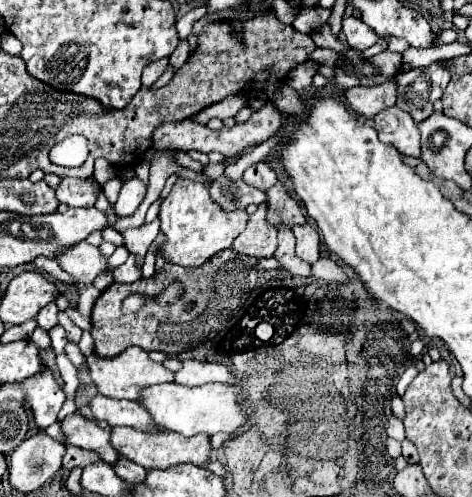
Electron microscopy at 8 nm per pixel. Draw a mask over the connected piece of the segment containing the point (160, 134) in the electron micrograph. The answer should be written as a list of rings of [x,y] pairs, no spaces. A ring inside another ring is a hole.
[[[267,100],[263,104],[263,108],[259,108],[257,112],[253,112],[253,116],[243,122],[243,124],[235,124],[233,128],[221,128],[221,130],[211,130],[207,126],[195,124],[191,120],[183,120],[183,122],[167,122],[163,126],[159,126],[159,130],[155,130],[155,142],[153,142],[153,150],[161,150],[161,148],[173,148],[173,150],[201,150],[201,152],[221,152],[223,156],[231,156],[231,154],[239,154],[241,150],[249,148],[249,146],[257,146],[261,142],[265,142],[267,138],[275,136],[279,132],[283,124],[283,112],[271,102]]]

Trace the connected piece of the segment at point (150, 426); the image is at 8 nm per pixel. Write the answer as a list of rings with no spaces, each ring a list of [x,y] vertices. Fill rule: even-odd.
[[[95,394],[87,400],[87,406],[91,408],[93,416],[97,420],[107,420],[109,426],[131,426],[139,430],[159,430],[159,426],[153,424],[147,410],[133,400],[119,400],[119,398],[107,398],[103,394]]]

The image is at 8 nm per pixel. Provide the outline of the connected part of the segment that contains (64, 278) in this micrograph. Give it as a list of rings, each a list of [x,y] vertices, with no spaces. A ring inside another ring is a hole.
[[[39,256],[39,258],[35,258],[35,260],[33,260],[33,264],[39,268],[39,272],[47,272],[47,274],[51,274],[55,280],[59,280],[59,282],[75,284],[75,280],[73,280],[71,276],[67,276],[67,274],[65,274],[65,270],[61,270],[53,258]]]

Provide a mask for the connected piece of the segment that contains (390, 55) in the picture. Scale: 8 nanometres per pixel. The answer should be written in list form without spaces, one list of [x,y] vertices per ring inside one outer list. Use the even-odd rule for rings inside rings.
[[[383,50],[383,52],[367,58],[367,62],[371,62],[371,66],[375,66],[383,74],[383,78],[395,76],[399,66],[403,64],[401,54],[399,52],[391,52],[391,50]]]

